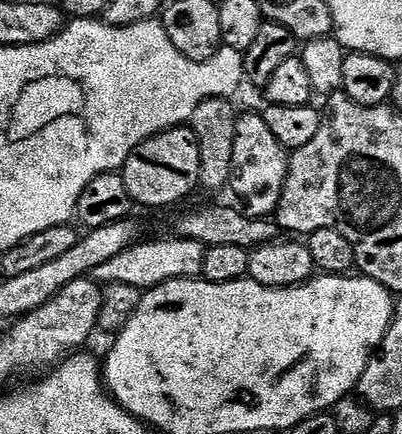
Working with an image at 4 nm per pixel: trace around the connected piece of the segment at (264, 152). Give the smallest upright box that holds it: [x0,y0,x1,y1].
[232,113,289,218]

